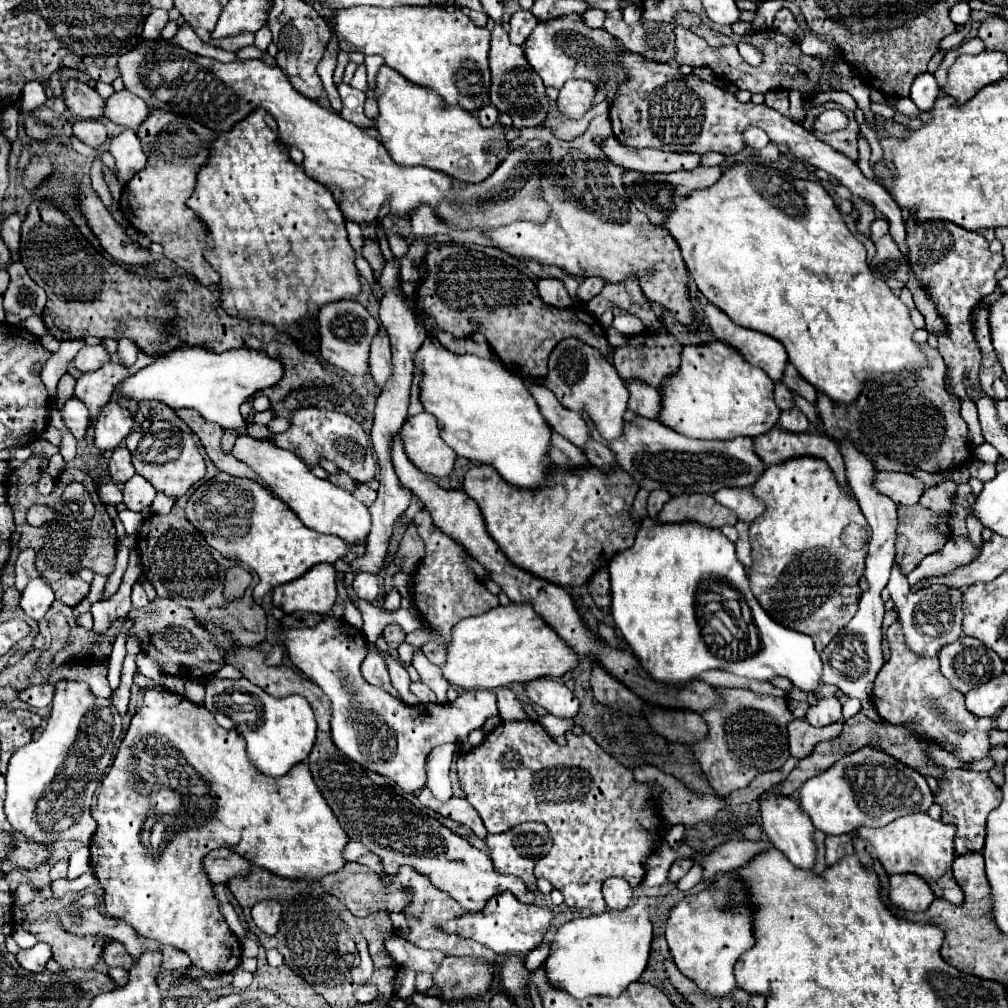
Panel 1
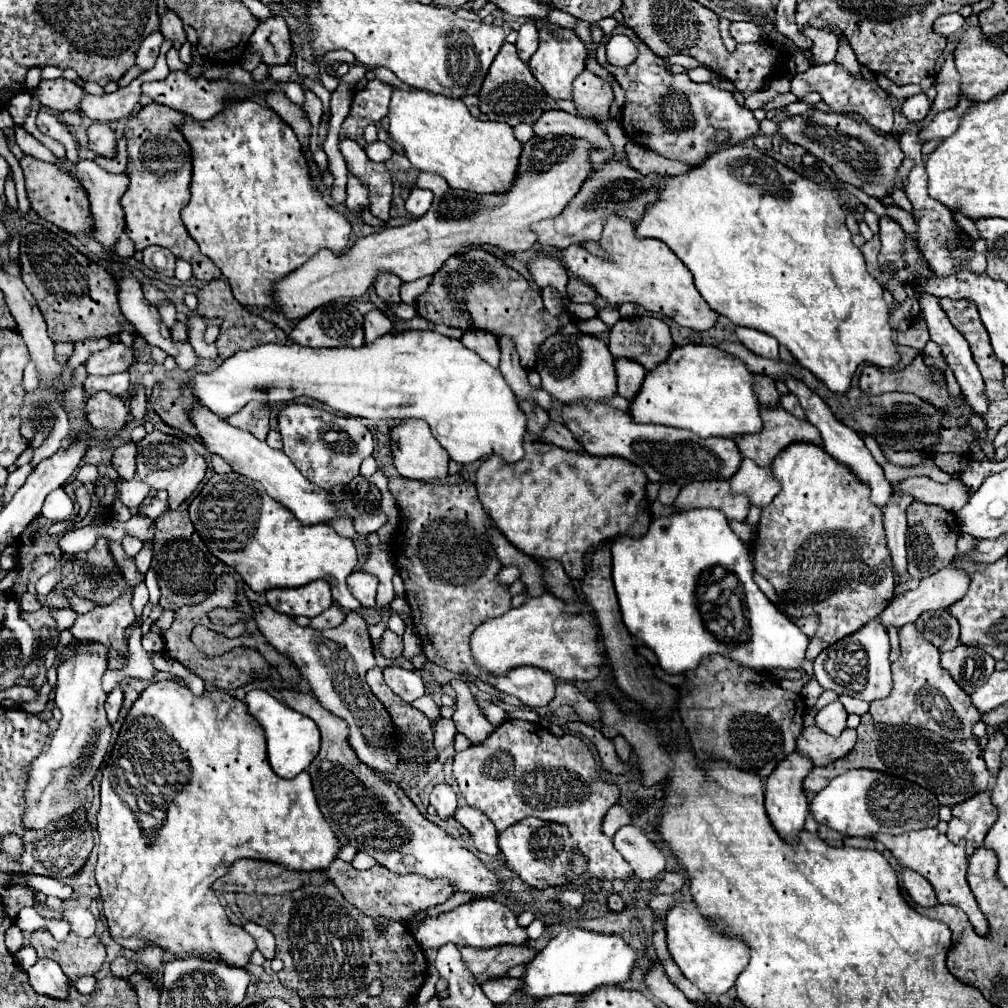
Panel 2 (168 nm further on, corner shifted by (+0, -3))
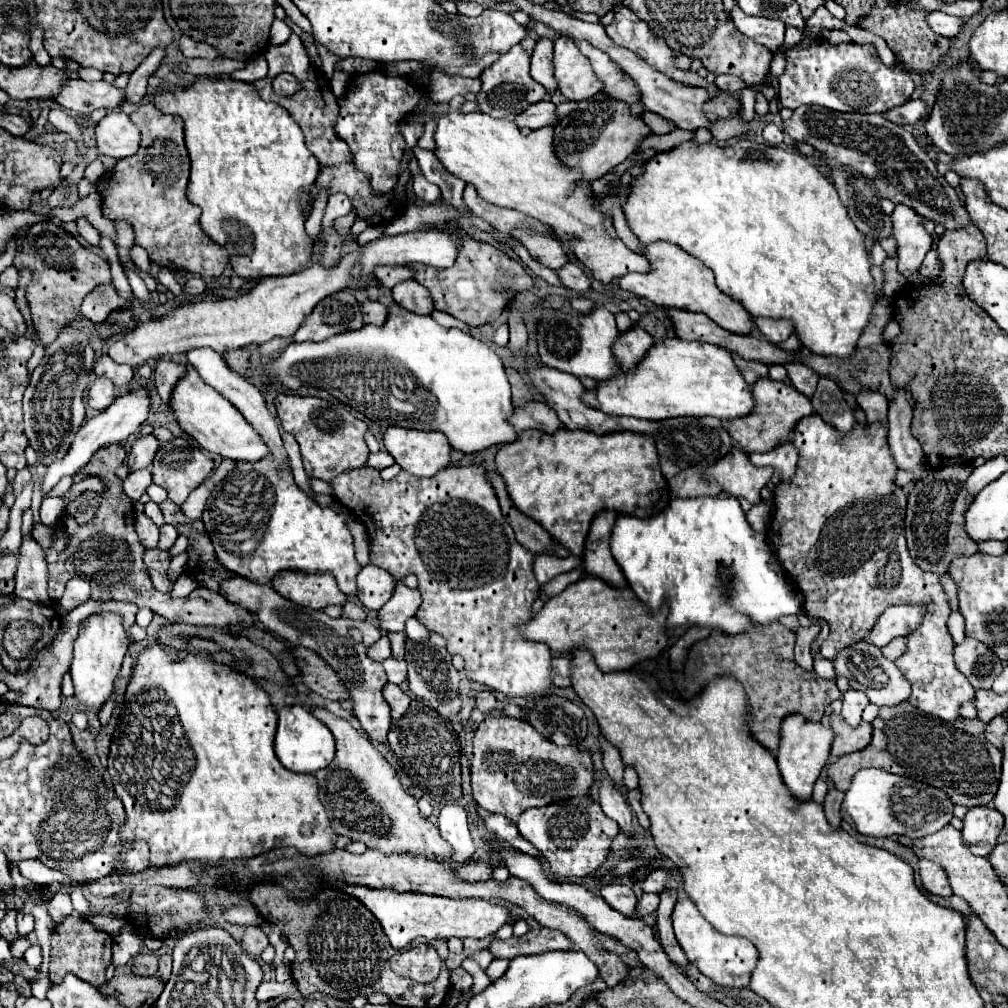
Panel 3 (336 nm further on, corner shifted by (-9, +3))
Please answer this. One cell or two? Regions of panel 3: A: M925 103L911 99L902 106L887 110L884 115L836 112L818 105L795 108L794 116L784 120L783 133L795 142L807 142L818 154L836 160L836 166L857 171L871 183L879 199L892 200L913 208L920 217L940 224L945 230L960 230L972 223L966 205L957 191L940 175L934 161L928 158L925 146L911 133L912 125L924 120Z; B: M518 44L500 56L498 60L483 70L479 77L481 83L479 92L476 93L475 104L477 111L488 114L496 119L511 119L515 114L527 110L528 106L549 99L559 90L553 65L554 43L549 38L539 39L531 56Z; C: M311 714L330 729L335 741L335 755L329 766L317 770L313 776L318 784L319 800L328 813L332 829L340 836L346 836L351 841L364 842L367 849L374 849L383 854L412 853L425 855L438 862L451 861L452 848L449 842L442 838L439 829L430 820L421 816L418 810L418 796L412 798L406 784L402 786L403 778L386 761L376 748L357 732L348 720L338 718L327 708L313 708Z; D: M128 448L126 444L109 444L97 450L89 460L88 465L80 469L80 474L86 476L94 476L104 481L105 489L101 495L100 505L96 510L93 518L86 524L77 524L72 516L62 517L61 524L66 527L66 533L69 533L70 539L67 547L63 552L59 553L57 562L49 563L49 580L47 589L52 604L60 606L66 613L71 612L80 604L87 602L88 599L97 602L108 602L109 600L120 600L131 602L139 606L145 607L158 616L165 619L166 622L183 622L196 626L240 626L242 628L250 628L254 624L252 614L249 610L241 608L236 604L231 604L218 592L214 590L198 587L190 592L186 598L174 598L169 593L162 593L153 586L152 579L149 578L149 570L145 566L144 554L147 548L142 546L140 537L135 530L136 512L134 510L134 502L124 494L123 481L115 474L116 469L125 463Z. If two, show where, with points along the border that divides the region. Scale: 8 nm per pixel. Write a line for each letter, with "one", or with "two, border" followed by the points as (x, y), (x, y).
A: two, border (882, 115), (896, 124), (908, 126)
B: two, border (531, 56), (529, 74), (549, 95)
C: one
D: two, border (90, 598), (90, 586), (81, 577), (72, 577), (65, 584), (62, 595), (53, 604)

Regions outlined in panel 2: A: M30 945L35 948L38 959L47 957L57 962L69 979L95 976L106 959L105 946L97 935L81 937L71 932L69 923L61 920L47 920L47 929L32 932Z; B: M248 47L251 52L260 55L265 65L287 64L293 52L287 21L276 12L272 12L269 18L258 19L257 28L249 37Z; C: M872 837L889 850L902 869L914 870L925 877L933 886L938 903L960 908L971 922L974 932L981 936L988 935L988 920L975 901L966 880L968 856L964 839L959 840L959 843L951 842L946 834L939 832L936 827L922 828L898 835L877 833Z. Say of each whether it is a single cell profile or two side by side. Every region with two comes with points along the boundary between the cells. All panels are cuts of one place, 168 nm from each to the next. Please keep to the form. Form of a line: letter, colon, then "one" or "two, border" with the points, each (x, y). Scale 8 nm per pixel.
A: two, border (45, 929), (58, 940), (64, 939), (71, 932)
B: one
C: one

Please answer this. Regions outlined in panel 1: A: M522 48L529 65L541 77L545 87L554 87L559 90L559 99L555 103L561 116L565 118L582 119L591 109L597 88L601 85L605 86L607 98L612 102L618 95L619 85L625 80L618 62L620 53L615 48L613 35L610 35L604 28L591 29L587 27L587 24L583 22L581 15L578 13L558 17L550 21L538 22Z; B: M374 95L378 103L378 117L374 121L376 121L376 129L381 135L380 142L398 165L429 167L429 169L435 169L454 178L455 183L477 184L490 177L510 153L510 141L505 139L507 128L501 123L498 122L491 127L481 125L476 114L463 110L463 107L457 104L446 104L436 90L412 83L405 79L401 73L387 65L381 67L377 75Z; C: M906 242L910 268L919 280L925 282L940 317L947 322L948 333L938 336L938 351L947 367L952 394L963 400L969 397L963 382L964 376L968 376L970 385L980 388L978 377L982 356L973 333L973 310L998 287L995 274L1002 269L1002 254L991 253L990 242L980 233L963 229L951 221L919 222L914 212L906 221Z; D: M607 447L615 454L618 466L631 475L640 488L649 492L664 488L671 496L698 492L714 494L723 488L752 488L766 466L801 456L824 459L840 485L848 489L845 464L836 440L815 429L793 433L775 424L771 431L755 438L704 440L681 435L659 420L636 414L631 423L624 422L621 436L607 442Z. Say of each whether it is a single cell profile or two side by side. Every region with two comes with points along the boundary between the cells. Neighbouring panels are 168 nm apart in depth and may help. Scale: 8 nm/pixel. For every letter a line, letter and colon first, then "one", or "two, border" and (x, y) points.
A: two, border (597, 87), (586, 78), (575, 77), (570, 78), (559, 90)
B: one
C: one
D: two, border (753, 438), (754, 454), (766, 465)

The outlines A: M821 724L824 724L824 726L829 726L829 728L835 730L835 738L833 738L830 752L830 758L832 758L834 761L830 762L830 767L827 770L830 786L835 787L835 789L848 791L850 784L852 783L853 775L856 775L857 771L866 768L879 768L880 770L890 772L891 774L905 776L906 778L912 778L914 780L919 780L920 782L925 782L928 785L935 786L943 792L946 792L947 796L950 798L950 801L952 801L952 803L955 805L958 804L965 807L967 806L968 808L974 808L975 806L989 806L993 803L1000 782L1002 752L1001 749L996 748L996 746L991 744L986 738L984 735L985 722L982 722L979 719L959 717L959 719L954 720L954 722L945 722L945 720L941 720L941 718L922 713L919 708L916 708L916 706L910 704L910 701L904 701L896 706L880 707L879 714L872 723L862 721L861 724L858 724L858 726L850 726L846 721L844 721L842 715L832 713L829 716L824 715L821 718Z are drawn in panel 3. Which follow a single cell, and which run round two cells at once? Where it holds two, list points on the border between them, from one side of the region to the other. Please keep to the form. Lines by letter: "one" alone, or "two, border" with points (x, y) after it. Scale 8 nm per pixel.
A: two, border (871, 723), (871, 740), (865, 748), (845, 753), (834, 760)

